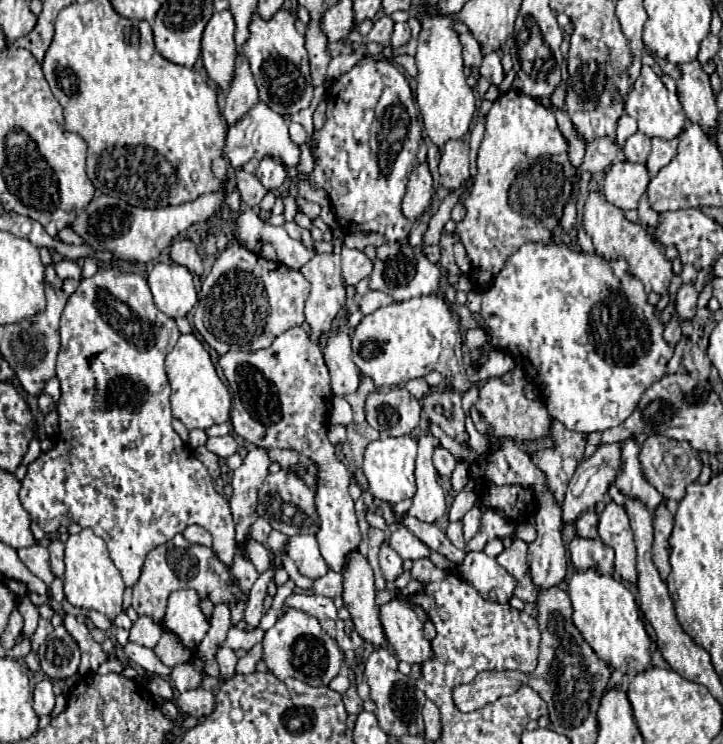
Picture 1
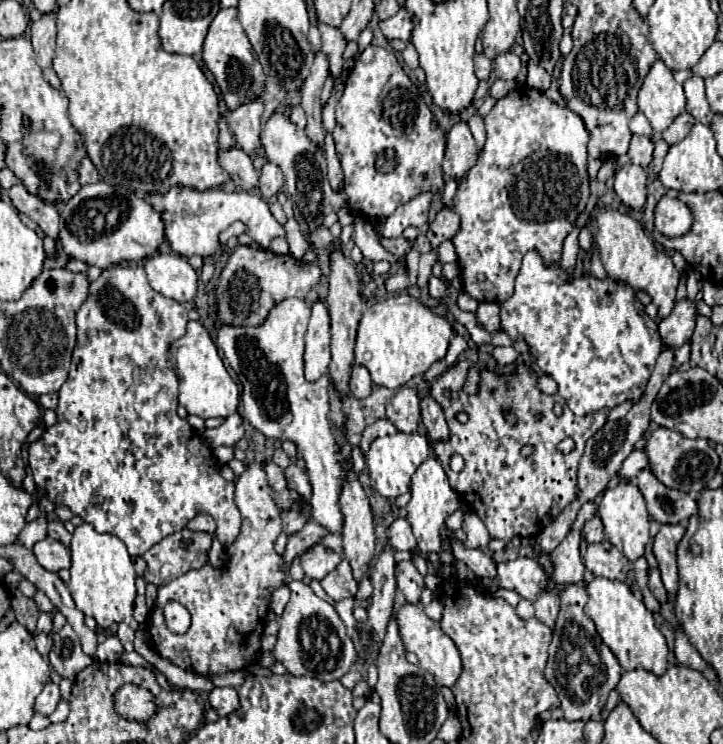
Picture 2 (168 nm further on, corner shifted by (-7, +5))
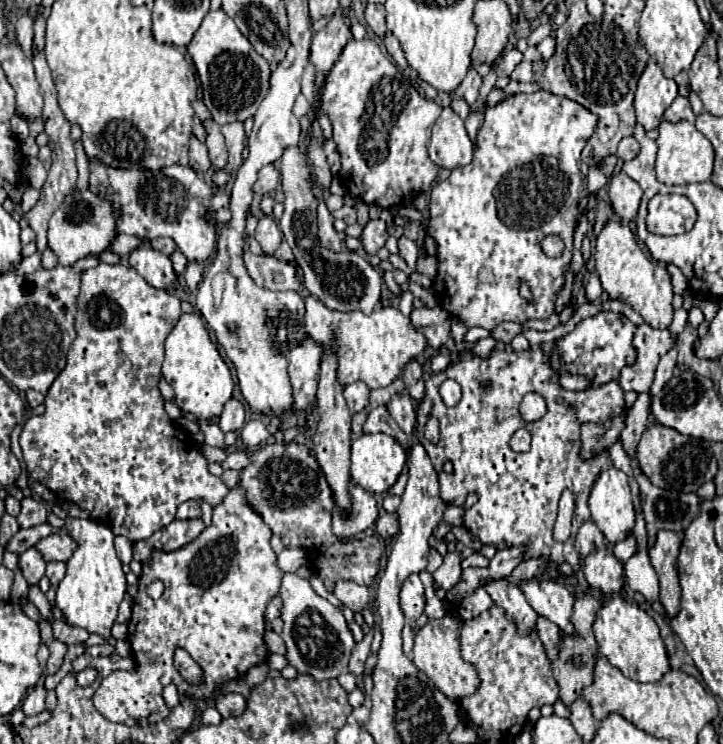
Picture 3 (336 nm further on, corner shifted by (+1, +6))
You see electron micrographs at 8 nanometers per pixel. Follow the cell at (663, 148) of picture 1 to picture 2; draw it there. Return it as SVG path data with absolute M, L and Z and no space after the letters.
M682 112L682 114L676 116L674 122L662 132L662 138L664 138L668 144L680 142L682 138L686 138L686 134L690 132L692 126L694 126L694 118L692 118L688 112Z

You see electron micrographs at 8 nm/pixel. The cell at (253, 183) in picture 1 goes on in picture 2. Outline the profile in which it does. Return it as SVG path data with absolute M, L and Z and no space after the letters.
M232 146L230 150L218 152L218 164L230 174L232 182L244 190L254 190L258 186L258 170L252 166L248 154L242 148Z

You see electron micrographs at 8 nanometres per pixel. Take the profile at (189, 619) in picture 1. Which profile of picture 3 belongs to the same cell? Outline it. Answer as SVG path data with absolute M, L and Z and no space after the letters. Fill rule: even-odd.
M236 485L234 489L228 491L228 495L224 497L224 501L222 501L218 507L214 507L212 525L206 527L196 541L192 541L192 543L188 543L186 547L182 547L182 549L178 549L178 551L172 551L172 553L154 551L152 561L150 561L148 565L142 565L142 577L140 577L140 585L138 585L138 595L134 597L132 619L130 619L130 623L128 623L128 641L130 641L132 651L134 651L136 669L130 671L130 673L128 673L128 671L114 671L112 675L108 675L108 677L100 683L100 687L98 687L96 693L94 693L94 707L96 707L108 721L124 723L124 725L128 725L128 727L132 727L132 725L142 725L142 727L146 727L146 725L158 723L158 721L162 721L162 719L168 715L168 707L164 705L164 699L162 699L162 689L164 689L168 683L174 683L174 685L178 687L178 691L180 691L182 697L188 695L188 697L194 697L194 699L206 699L206 697L210 697L210 695L214 693L214 685L216 685L216 683L224 683L224 681L230 681L230 679L240 679L240 677L246 675L246 671L248 671L250 667L254 667L254 665L266 661L268 649L266 649L266 645L264 645L264 609L266 609L268 601L278 595L278 589L280 589L280 583L282 583L282 575L284 575L284 573L280 571L280 567L276 565L276 553L274 553L272 547L270 547L270 537L272 537L270 527L262 521L262 517L258 517L258 513L254 513L254 509L250 509L250 505L246 505L246 493L242 493L242 485ZM154 579L160 579L160 581L164 583L164 595L162 595L158 601L154 601L154 599L150 599L150 597L146 595L146 587L148 587ZM174 649L186 649L186 653L190 653L190 657L198 661L198 665L202 667L202 683L192 685L192 683L188 683L188 681L178 673L178 669L174 669Z

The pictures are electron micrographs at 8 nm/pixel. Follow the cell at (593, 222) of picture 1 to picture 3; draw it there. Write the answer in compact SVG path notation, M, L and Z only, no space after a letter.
M606 221L604 229L596 237L596 253L594 253L596 273L602 281L604 291L610 299L620 299L628 303L634 311L638 311L644 321L652 327L666 329L672 321L672 285L670 273L664 263L648 259L640 249L632 229L620 221Z

